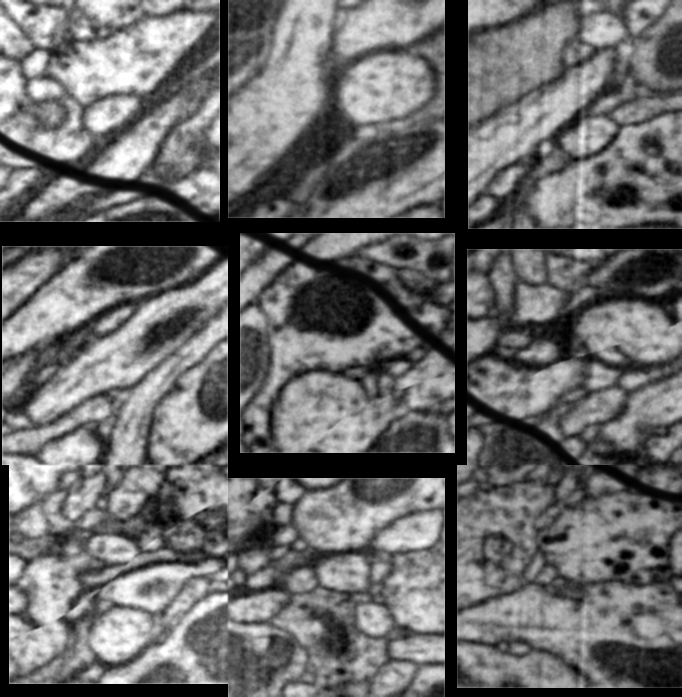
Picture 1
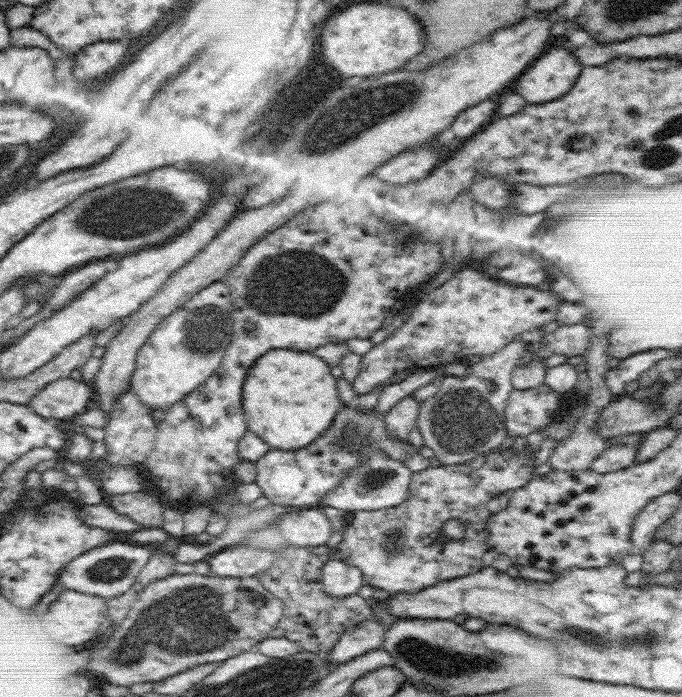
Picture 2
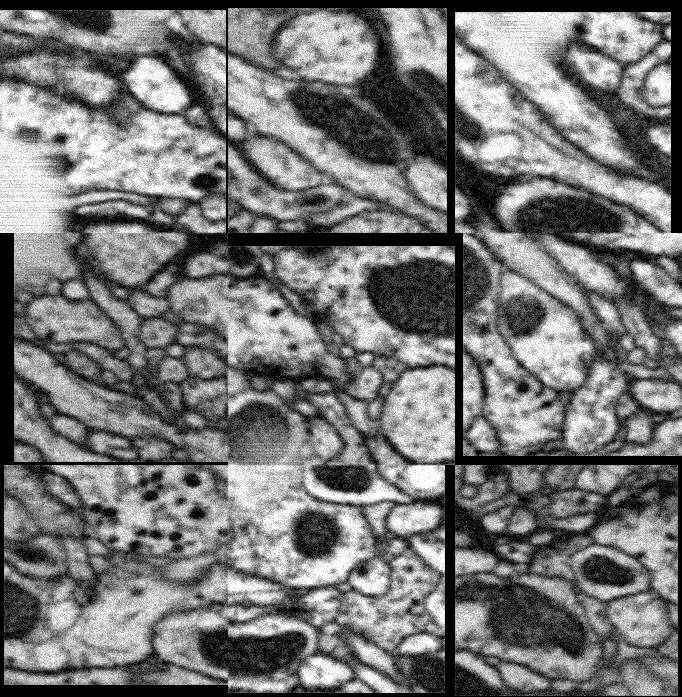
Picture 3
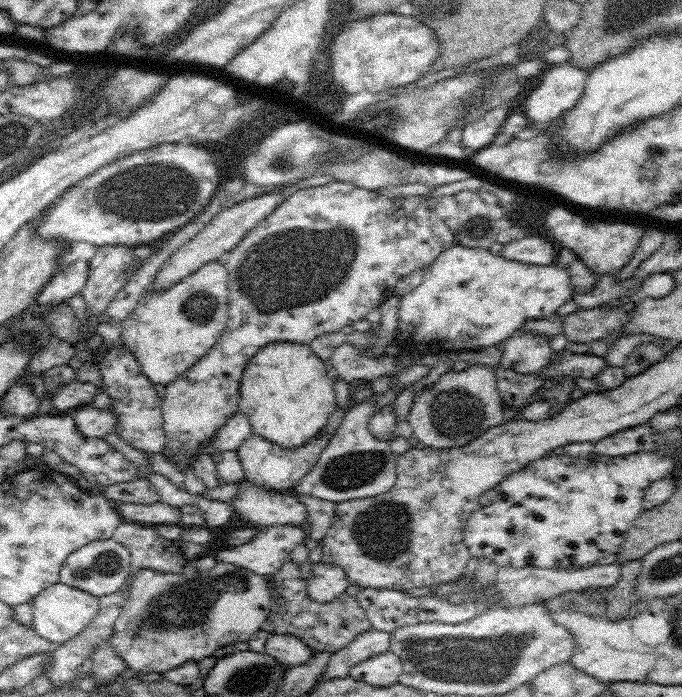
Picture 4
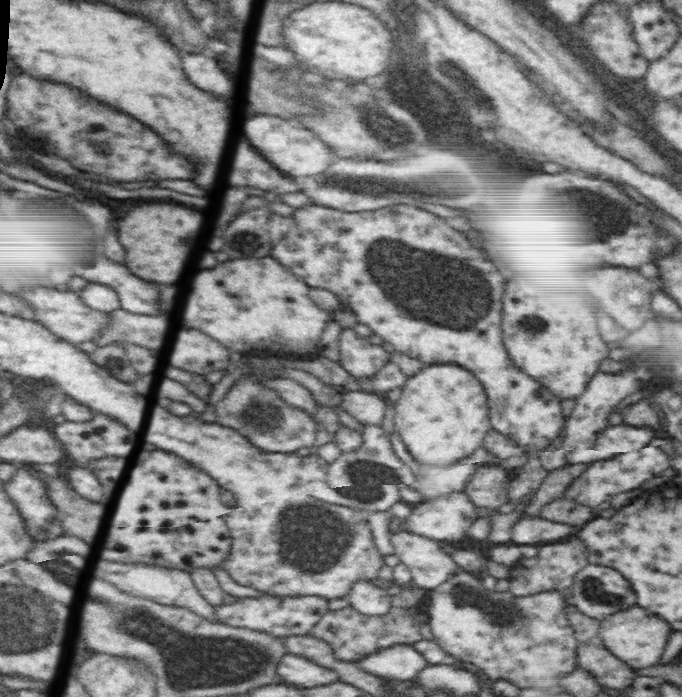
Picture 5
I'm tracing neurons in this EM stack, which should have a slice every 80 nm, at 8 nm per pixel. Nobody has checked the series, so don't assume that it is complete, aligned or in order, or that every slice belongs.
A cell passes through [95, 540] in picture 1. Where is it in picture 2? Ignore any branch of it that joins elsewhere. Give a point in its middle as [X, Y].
[100, 516]

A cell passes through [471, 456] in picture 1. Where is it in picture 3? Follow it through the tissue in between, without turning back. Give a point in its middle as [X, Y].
[327, 444]

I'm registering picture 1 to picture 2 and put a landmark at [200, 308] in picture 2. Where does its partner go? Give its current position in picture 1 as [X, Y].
[223, 358]

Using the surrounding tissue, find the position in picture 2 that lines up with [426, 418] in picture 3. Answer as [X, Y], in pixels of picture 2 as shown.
[293, 406]

